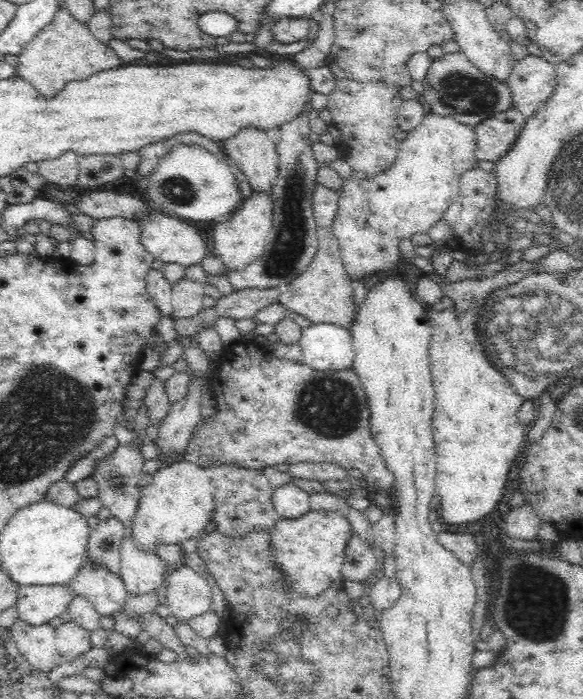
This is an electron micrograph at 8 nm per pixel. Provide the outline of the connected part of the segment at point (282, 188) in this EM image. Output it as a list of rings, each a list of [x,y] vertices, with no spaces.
[[[314,90],[308,92],[308,102],[304,110],[292,120],[282,124],[280,138],[275,143],[279,158],[277,179],[272,186],[272,226],[267,236],[267,245],[262,256],[251,262],[242,270],[228,270],[225,272],[234,290],[247,288],[269,289],[279,287],[281,292],[312,262],[318,250],[317,224],[313,215],[311,197],[316,188],[317,173],[321,168],[314,158],[310,141],[311,126],[308,113],[311,108],[310,98]]]

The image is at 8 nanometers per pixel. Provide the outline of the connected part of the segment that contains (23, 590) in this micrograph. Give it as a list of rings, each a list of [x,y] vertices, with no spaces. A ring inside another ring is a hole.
[[[69,583],[25,586],[19,587],[15,606],[20,620],[32,626],[40,626],[66,612],[68,604],[75,596]]]

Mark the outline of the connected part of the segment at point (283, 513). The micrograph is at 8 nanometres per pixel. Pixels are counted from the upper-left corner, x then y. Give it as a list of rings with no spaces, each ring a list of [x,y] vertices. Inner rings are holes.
[[[291,482],[273,489],[272,502],[281,519],[294,520],[311,510],[309,494]]]

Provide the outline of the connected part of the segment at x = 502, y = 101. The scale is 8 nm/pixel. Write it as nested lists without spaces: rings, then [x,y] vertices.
[[[464,53],[445,54],[440,60],[433,60],[426,78],[422,80],[424,101],[432,113],[455,118],[472,129],[493,114],[508,110],[513,105],[511,92],[506,82],[480,72]]]

